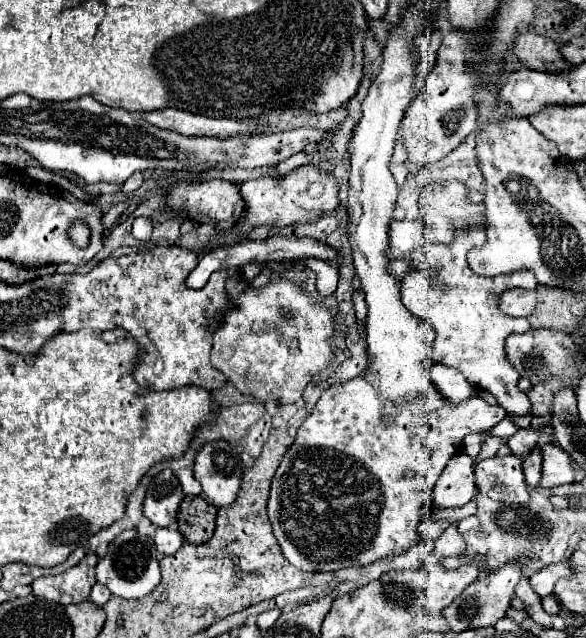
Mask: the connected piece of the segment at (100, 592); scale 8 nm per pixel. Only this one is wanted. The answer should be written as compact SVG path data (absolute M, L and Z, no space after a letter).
M95 583L93 585L93 589L91 589L91 595L89 595L89 599L95 603L95 605L103 605L103 603L107 603L107 599L111 597L111 593L103 587L103 585L99 585L99 583Z

